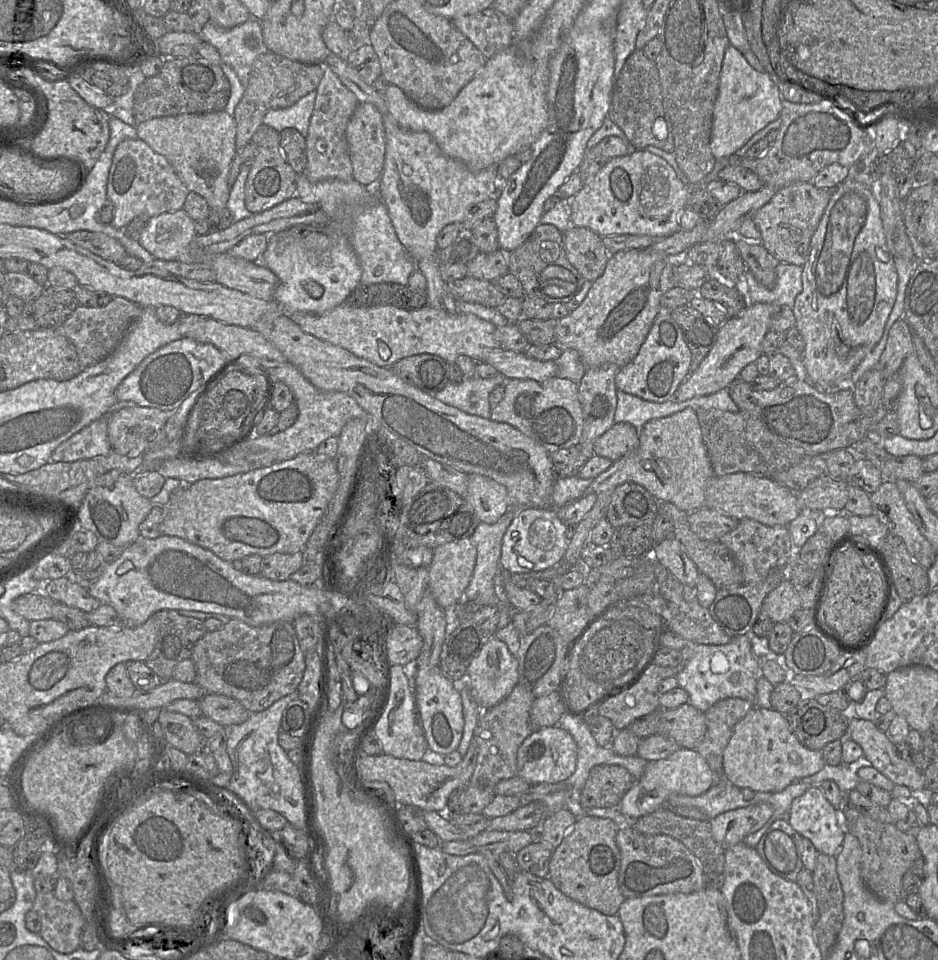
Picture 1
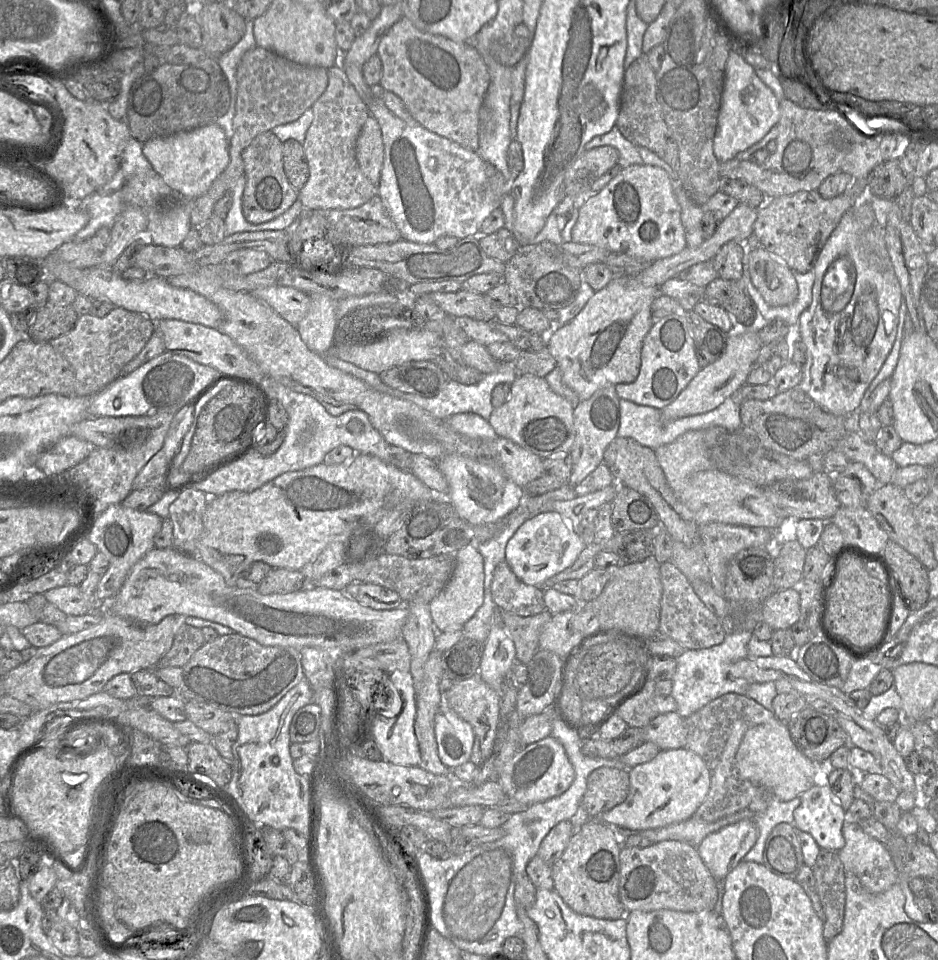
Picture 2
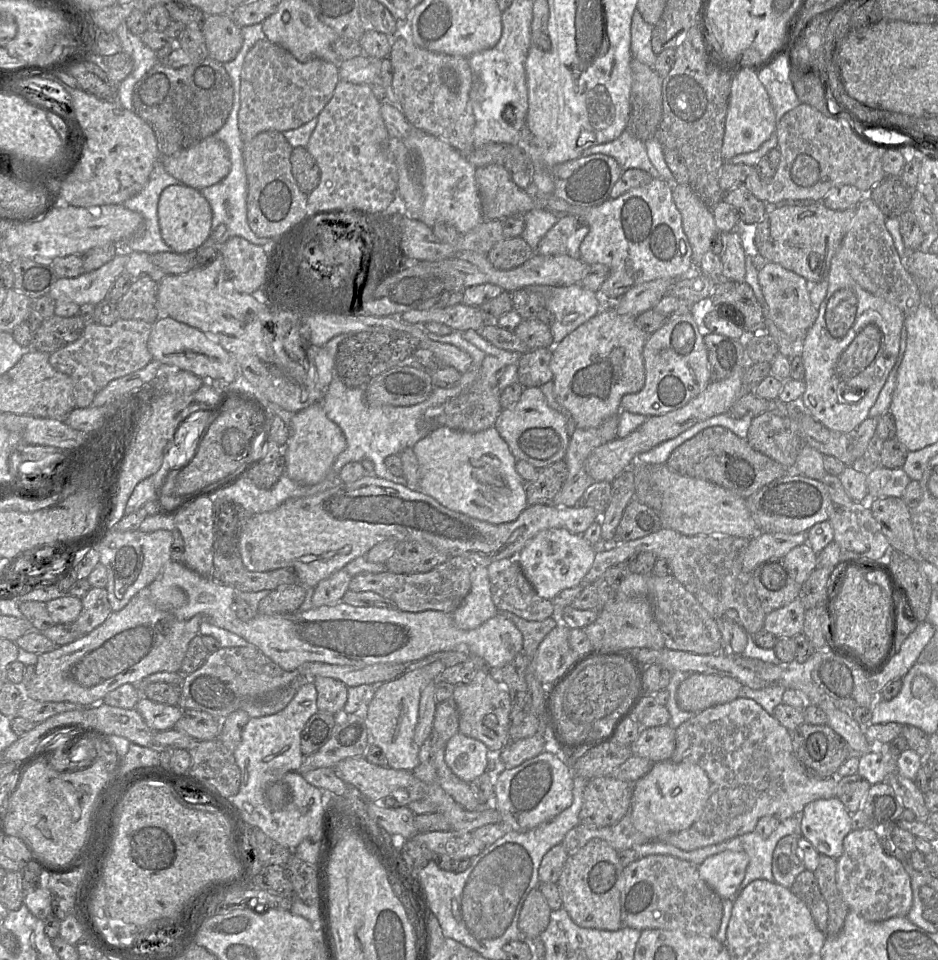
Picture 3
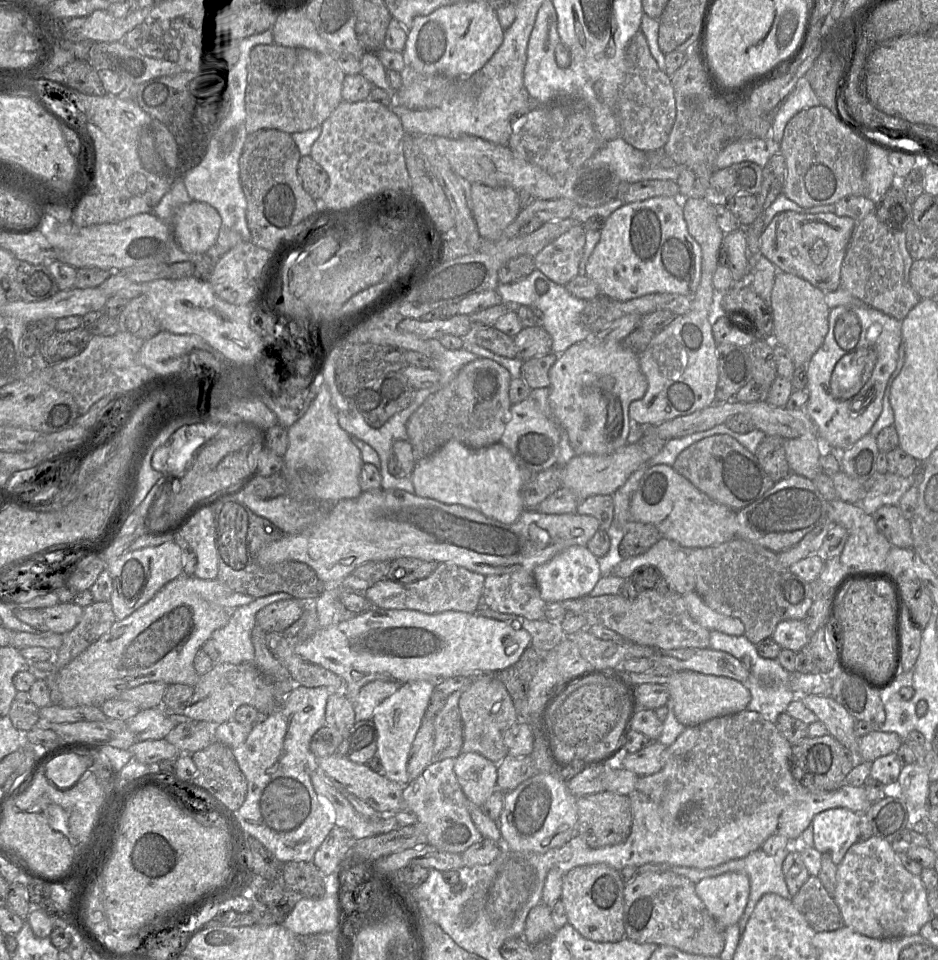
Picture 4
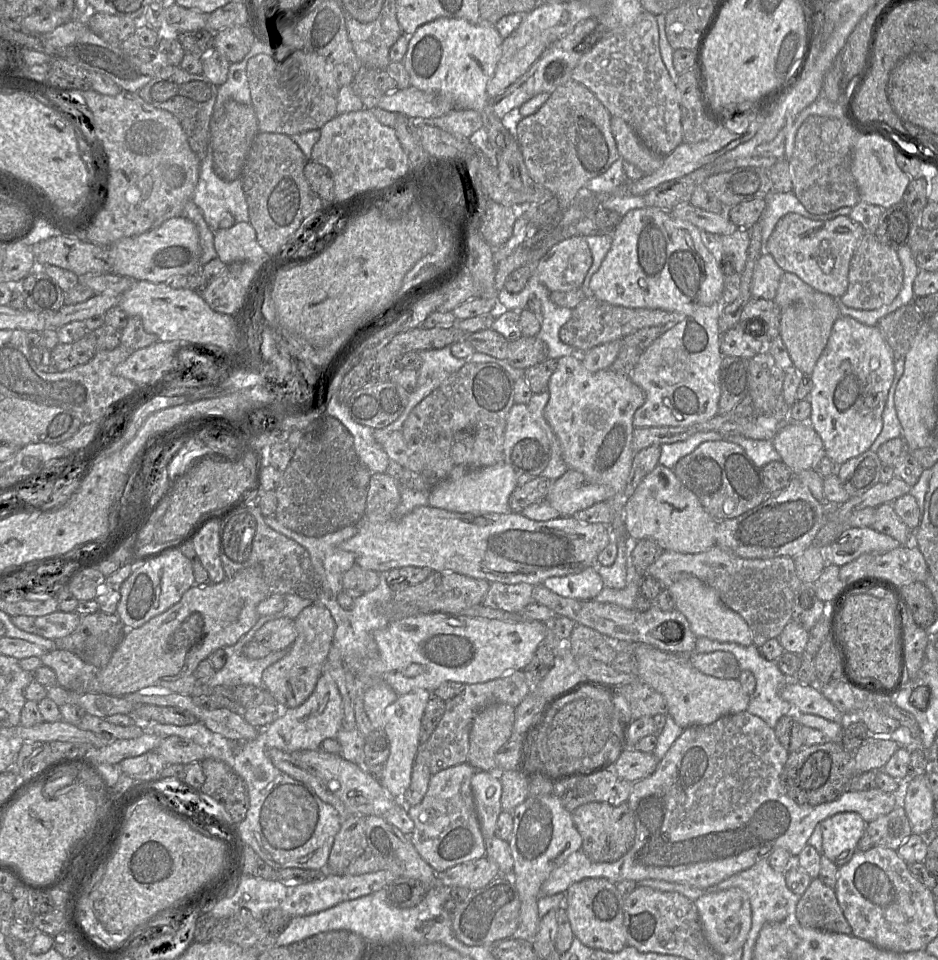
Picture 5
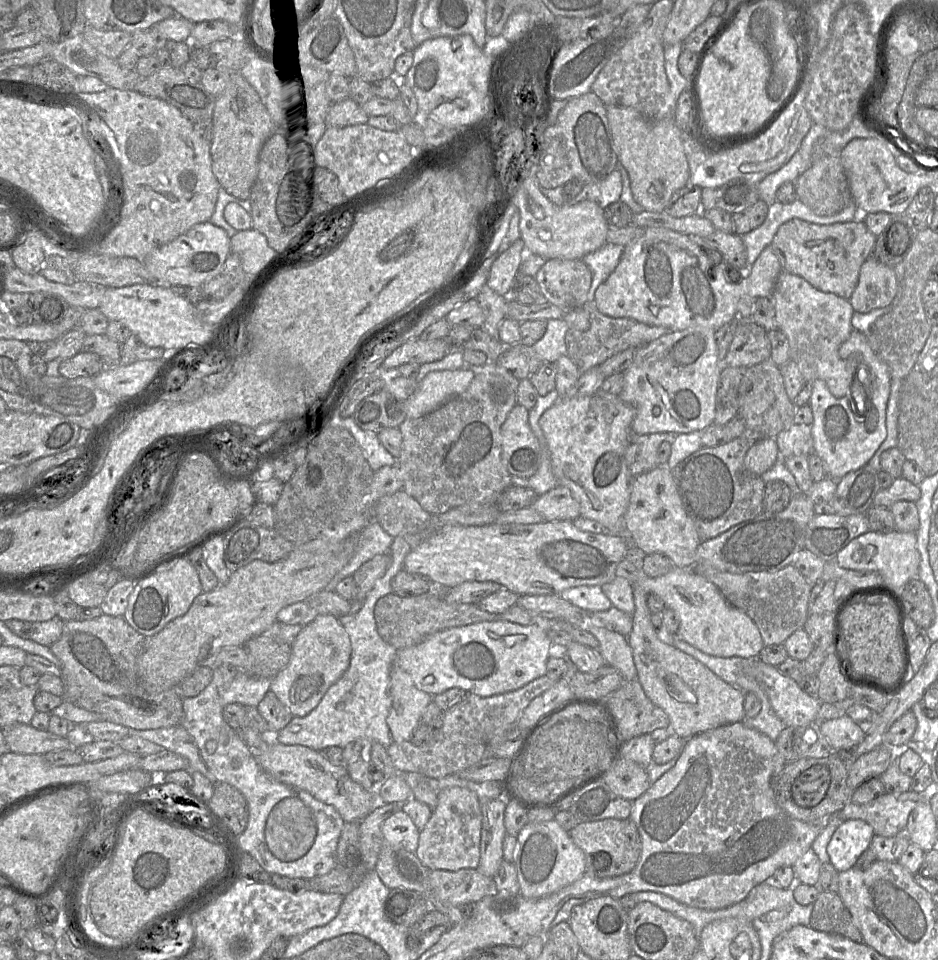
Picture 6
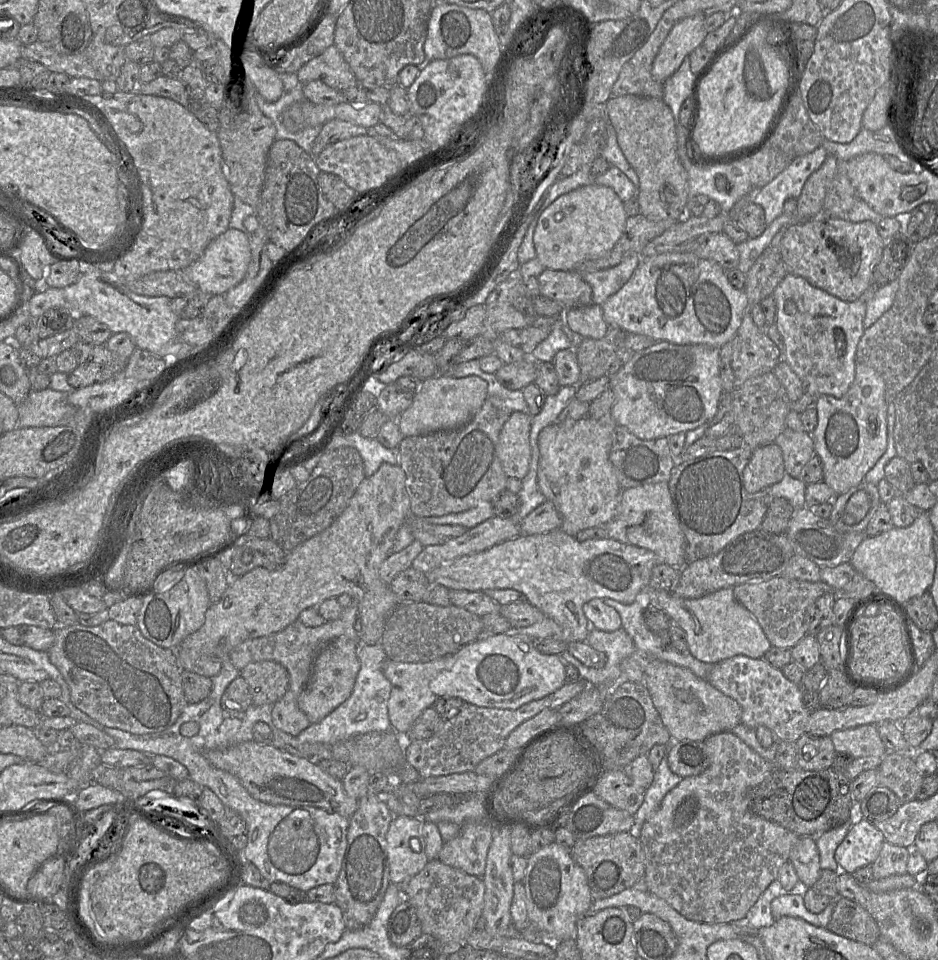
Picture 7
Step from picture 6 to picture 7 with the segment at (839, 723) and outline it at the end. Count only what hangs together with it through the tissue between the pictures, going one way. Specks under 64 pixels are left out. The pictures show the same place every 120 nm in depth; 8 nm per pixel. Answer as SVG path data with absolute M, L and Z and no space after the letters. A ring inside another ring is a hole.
M861 725L855 728L837 730L830 735L835 751L848 754L853 758L880 756L887 753L877 726Z

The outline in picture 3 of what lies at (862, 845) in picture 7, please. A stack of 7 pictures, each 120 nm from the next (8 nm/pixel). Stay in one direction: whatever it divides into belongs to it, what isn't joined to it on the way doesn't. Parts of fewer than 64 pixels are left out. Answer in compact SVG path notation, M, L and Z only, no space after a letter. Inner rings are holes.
M837 796L814 800L803 810L800 829L820 854L838 860L844 838L853 830L851 814Z

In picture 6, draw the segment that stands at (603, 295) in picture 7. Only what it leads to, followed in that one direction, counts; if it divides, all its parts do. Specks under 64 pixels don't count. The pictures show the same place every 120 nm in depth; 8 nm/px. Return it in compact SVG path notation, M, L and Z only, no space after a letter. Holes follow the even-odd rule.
M606 243L598 250L583 257L583 261L591 270L592 283L589 289L587 300L594 303L595 291L618 266L624 247L619 244Z

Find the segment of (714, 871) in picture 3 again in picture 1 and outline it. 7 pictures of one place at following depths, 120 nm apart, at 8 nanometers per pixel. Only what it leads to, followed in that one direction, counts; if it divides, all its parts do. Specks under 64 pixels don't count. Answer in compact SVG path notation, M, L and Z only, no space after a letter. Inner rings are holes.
M751 804L724 812L711 820L712 834L723 848L729 848L760 830L771 818L773 809L768 804Z

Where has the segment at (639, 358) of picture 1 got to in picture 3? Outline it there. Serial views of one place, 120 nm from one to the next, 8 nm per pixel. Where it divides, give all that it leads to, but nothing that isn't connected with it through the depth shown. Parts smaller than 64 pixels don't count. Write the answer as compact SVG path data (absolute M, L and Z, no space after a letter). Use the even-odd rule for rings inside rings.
M691 313L668 319L657 331L648 336L643 347L645 367L645 384L643 388L632 394L626 394L621 400L621 410L647 417L660 416L684 407L697 397L711 382L708 352L700 330Z

